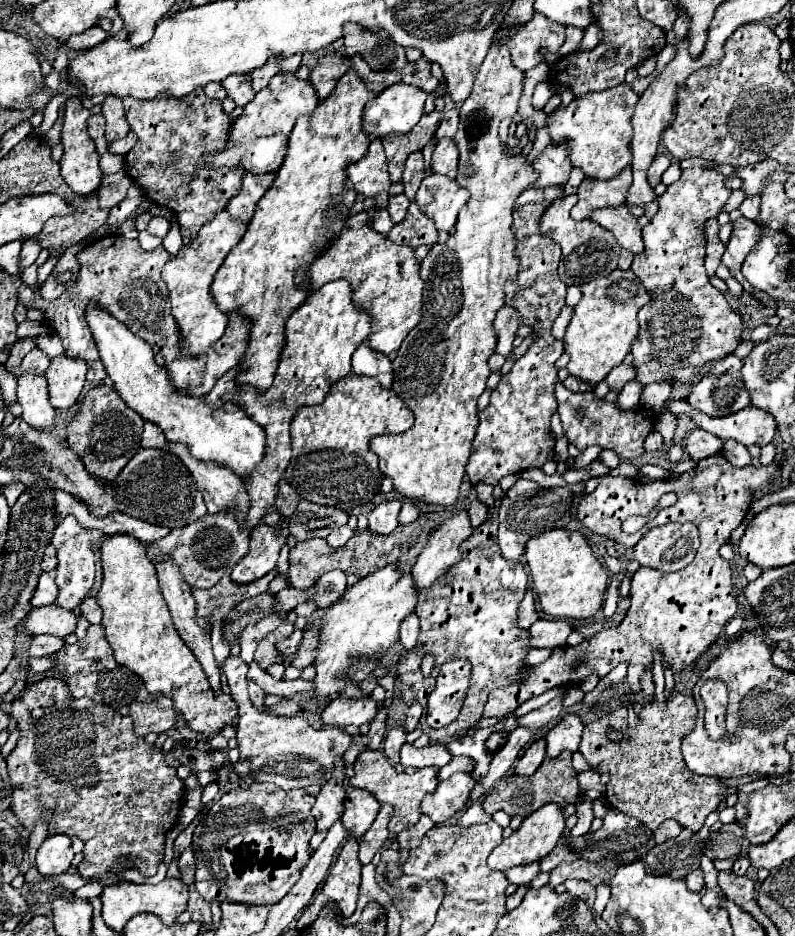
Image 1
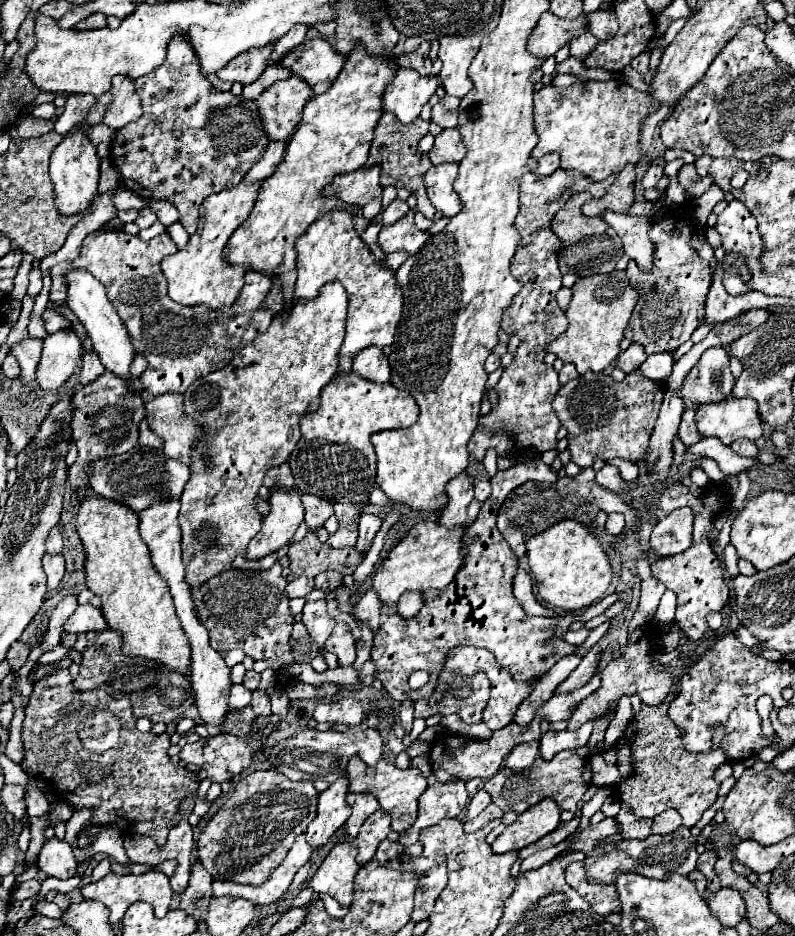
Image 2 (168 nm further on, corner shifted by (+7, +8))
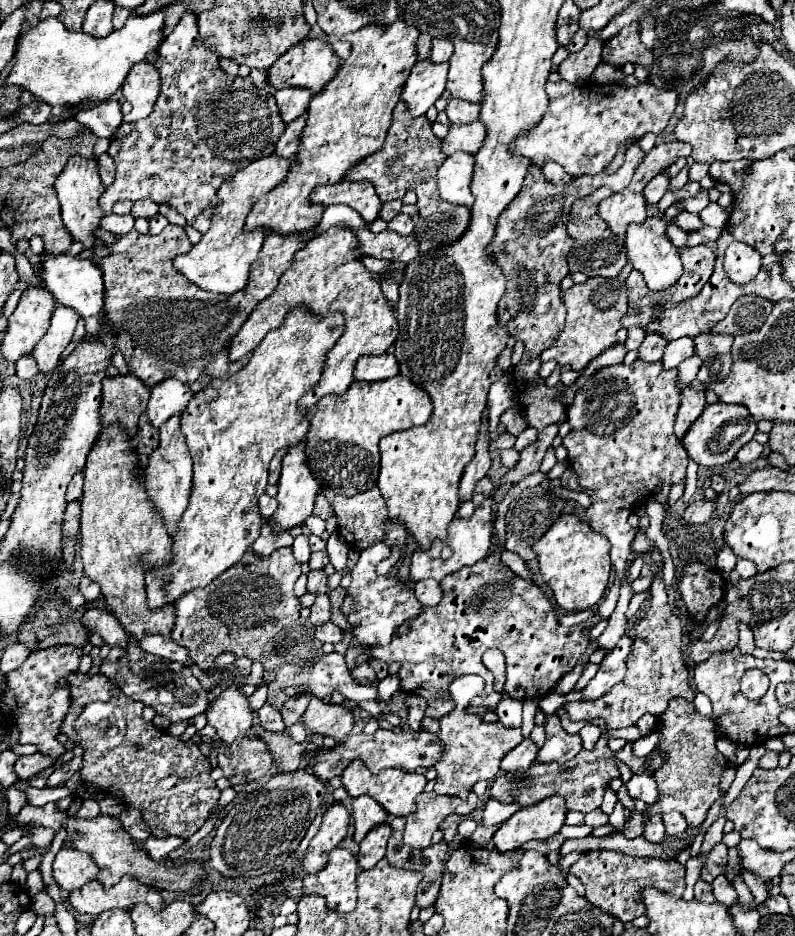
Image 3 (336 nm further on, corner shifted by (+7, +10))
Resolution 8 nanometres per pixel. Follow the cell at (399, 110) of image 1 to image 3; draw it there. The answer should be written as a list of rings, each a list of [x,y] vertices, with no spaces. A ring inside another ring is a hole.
[[[420,60],[414,64],[410,78],[402,90],[402,100],[408,104],[412,116],[422,116],[446,90],[448,62],[434,64]]]

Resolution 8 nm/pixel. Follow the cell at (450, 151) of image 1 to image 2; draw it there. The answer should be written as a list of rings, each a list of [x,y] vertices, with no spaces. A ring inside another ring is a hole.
[[[456,128],[442,130],[442,134],[436,136],[432,150],[428,152],[432,164],[440,162],[460,162],[466,156],[466,148],[460,140],[460,132]]]

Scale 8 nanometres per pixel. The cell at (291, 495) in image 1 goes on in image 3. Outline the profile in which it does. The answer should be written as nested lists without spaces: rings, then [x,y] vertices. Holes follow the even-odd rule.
[[[278,450],[270,462],[270,484],[278,484],[278,478],[280,478],[280,462],[284,458],[286,450]]]

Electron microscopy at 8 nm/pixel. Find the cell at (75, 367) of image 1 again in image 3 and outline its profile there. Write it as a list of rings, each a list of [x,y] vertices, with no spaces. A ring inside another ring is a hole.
[[[58,306],[54,310],[48,332],[40,338],[40,342],[32,350],[32,356],[36,358],[42,372],[50,372],[58,366],[60,354],[72,340],[78,318],[80,316],[76,314],[76,310],[68,310],[64,306]]]

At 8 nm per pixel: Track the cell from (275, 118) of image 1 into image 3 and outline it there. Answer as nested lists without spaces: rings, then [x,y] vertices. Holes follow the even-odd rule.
[[[282,88],[274,94],[282,120],[286,124],[290,124],[292,120],[296,120],[298,116],[302,116],[308,110],[308,102],[312,98],[312,90],[304,90],[304,88]]]

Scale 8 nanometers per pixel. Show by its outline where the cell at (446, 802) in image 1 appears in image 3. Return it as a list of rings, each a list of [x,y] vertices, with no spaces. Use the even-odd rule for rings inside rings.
[[[422,792],[416,798],[416,812],[406,816],[404,844],[412,848],[428,848],[434,832],[440,828],[440,822],[450,814],[468,816],[476,808],[476,794],[470,794],[468,800],[456,796],[440,796],[436,792]]]

